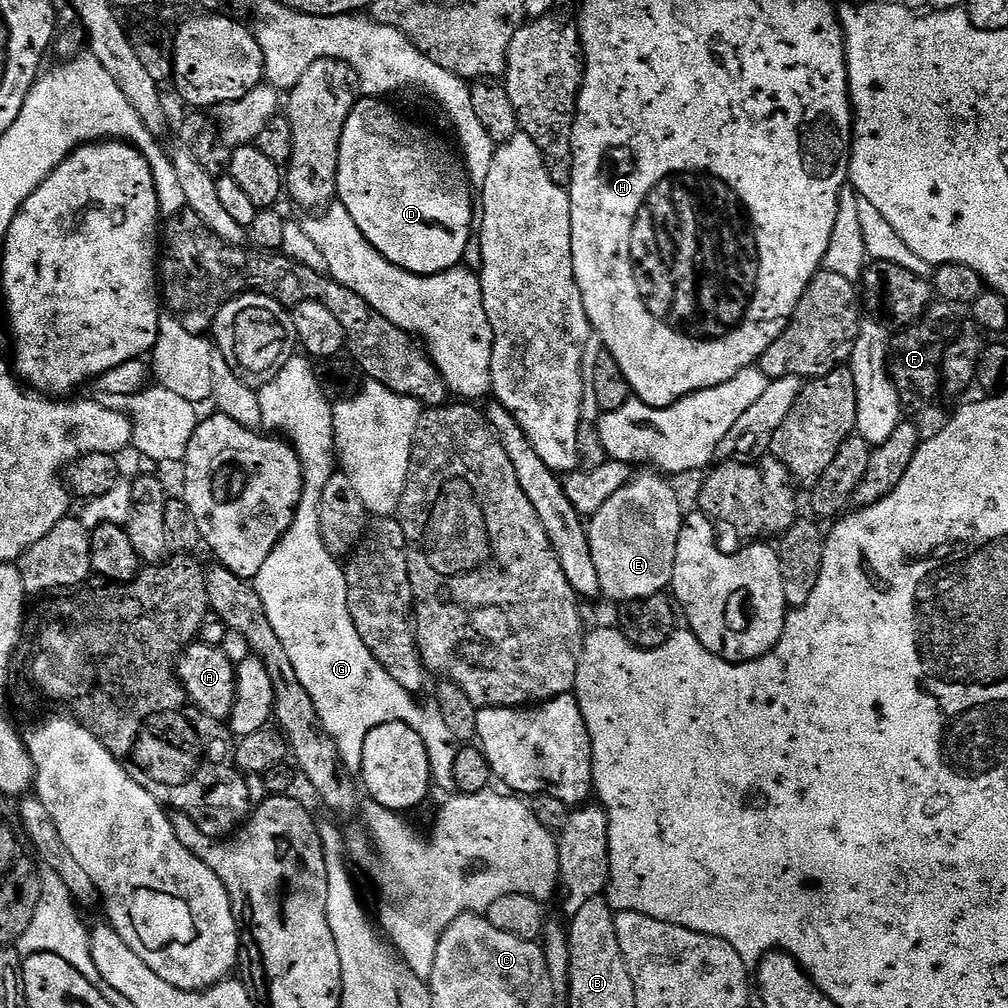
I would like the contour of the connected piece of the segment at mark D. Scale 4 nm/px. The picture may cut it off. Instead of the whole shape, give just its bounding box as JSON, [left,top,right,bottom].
[336,96,474,276]

